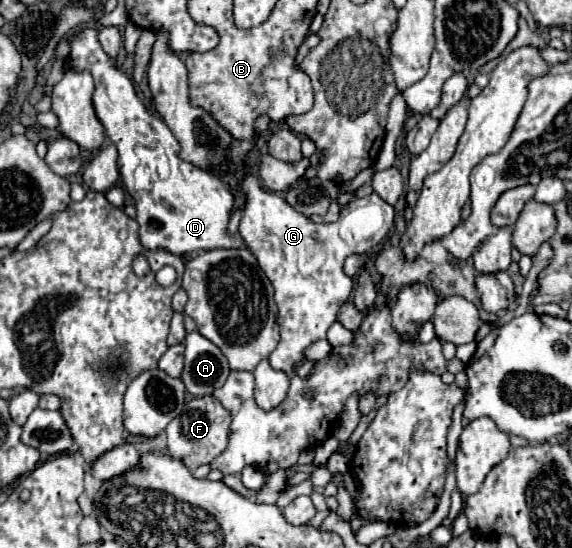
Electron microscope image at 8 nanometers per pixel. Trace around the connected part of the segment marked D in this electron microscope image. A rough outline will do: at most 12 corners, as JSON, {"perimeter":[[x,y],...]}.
{"perimeter":[[75,36],[95,78],[141,246],[175,256],[243,246],[221,178],[179,158],[103,52]]}

